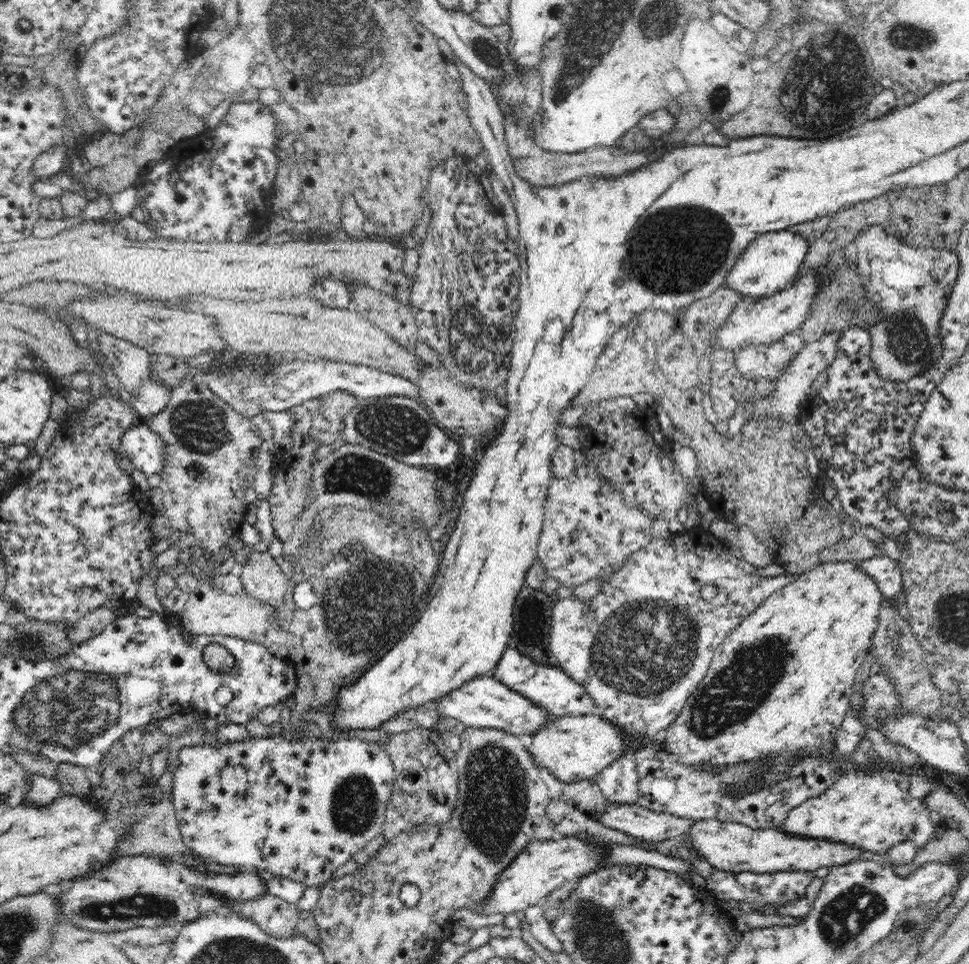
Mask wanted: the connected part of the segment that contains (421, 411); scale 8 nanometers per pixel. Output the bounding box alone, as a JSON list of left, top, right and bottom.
[334,396,461,473]

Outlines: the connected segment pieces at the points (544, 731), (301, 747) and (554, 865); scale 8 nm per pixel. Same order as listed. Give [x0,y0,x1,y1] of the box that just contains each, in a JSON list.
[[527,714,631,783],[170,736,395,887],[464,836,604,914]]

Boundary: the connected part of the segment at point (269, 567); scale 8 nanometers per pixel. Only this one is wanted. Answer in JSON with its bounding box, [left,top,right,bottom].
[241,551,288,607]

